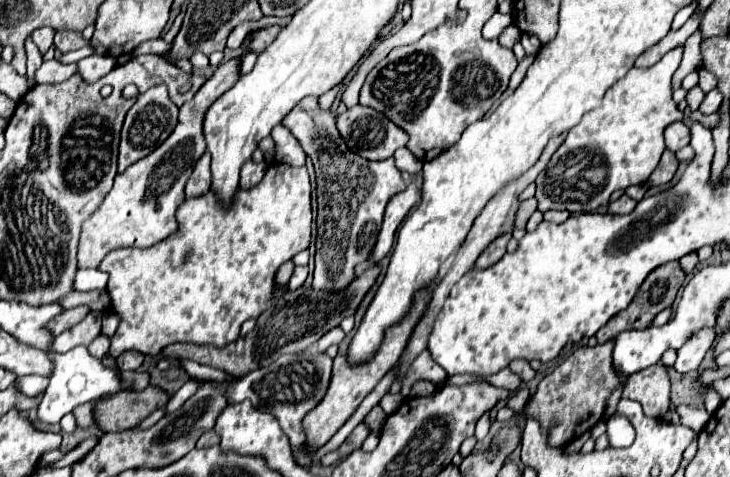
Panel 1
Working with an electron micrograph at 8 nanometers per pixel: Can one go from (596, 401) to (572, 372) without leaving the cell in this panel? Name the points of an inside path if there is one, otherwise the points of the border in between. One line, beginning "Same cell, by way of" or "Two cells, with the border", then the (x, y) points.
Same cell, by way of (579, 388)

